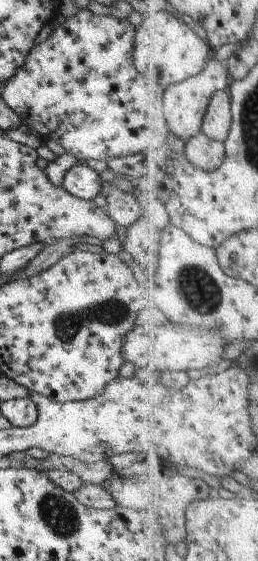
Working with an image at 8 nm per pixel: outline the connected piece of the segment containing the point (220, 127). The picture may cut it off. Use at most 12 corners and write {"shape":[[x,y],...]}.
{"shape":[[227,91],[214,93],[202,132],[226,142],[233,125]]}

